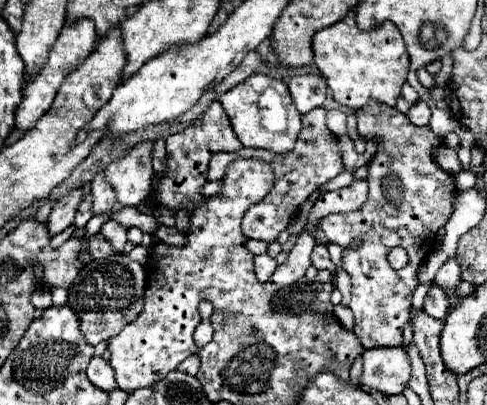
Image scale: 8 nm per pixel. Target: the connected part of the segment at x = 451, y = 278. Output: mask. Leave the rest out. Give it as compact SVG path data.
M454 257L454 259L448 259L448 261L438 269L438 275L434 277L434 283L448 293L450 307L458 305L460 299L458 299L458 295L454 293L454 287L460 283L460 267L458 267L456 257Z

